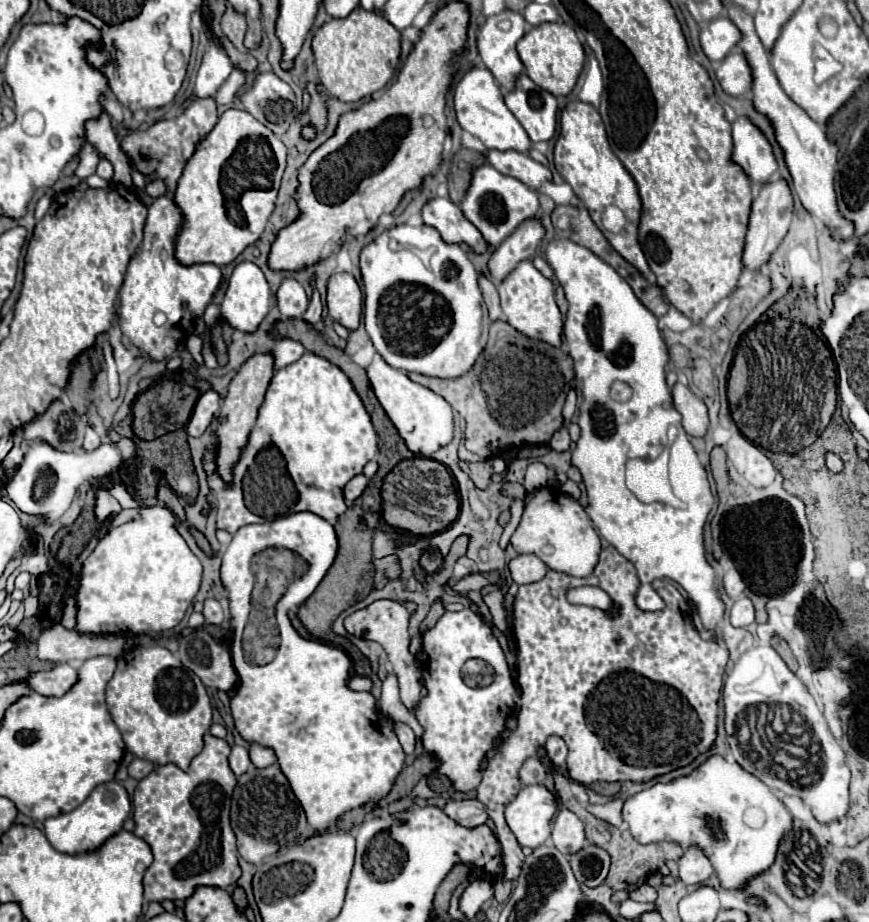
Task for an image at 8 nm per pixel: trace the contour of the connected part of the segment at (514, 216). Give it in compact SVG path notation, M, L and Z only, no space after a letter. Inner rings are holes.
M484 162L482 166L472 170L472 180L470 186L464 194L464 200L460 204L460 210L464 212L464 218L468 218L482 234L482 238L490 246L498 246L506 236L514 232L514 228L524 222L526 218L532 218L540 212L540 202L538 202L538 192L526 186L524 182L506 176L498 172L494 166Z

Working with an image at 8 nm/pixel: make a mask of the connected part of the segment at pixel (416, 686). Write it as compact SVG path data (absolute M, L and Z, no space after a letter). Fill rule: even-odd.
M376 600L372 604L368 604L364 610L356 610L354 614L350 614L344 620L344 628L346 628L348 634L352 634L356 638L366 638L366 640L374 640L374 642L382 644L382 648L386 650L386 654L388 654L388 658L390 658L390 662L394 666L398 682L400 682L400 700L412 712L418 706L418 702L420 702L422 682L420 682L418 662L408 650L408 646L410 646L408 624L410 624L410 612L398 600Z

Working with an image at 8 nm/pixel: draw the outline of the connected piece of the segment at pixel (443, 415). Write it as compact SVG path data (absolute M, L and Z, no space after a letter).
M380 354L374 356L372 364L366 368L372 390L382 404L384 412L396 426L398 434L404 438L406 446L422 458L430 458L432 452L440 450L452 440L452 408L450 404L438 396L436 392L412 382L406 372L388 366Z

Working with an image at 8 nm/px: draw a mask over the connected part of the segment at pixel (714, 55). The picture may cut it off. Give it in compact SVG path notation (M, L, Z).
M726 16L706 22L706 26L700 30L700 46L710 62L724 60L738 44L738 38L738 28Z

